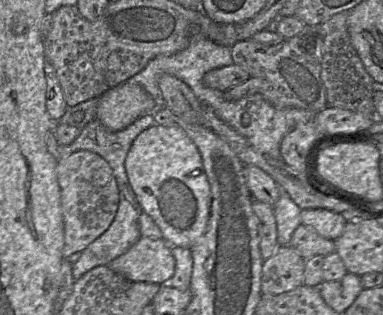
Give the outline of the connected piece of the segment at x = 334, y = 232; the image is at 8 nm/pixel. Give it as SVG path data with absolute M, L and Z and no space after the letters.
M324 208L302 209L301 222L313 228L320 236L331 240L342 235L347 223L341 214Z

